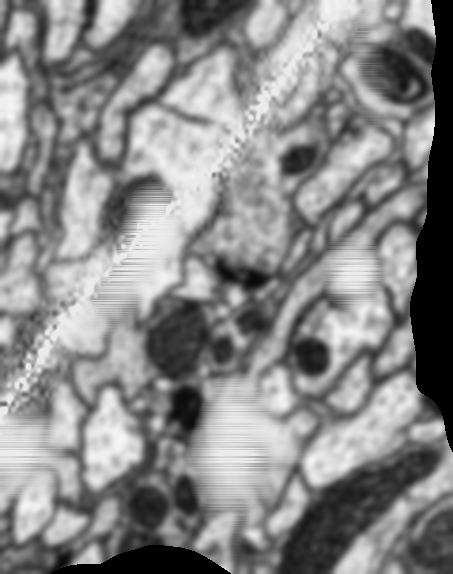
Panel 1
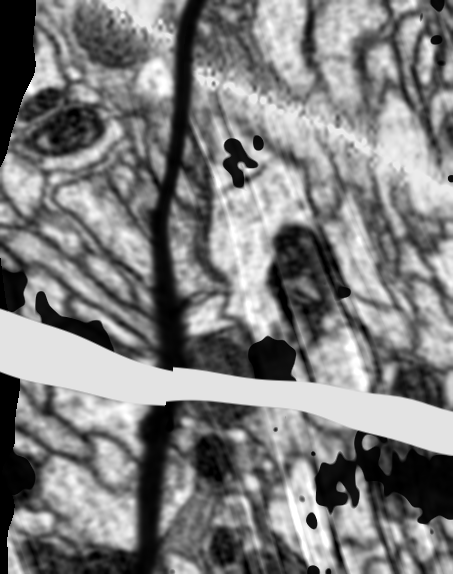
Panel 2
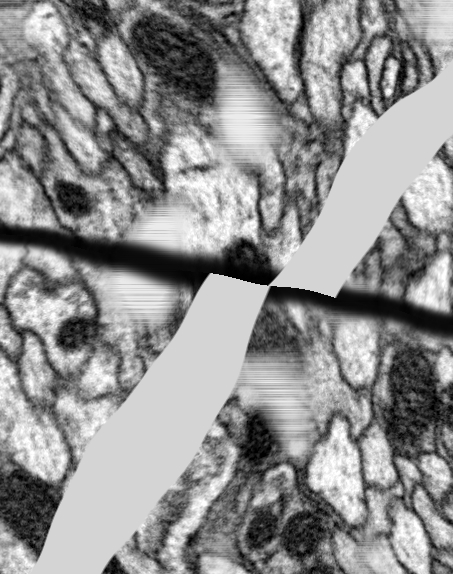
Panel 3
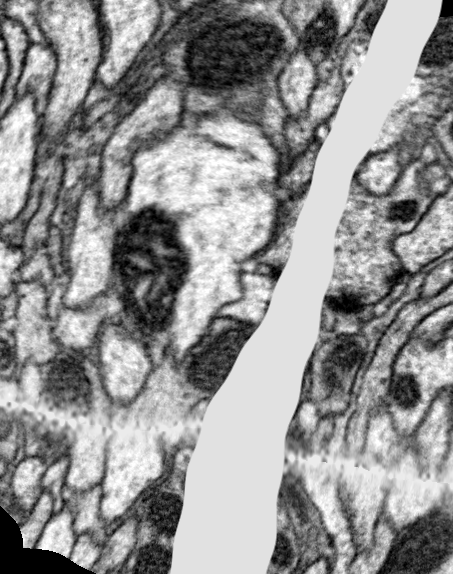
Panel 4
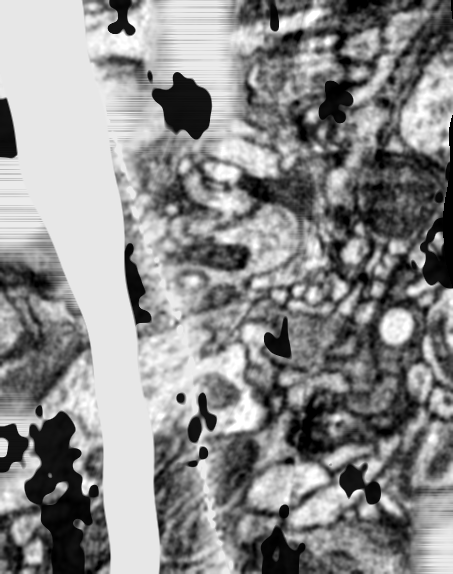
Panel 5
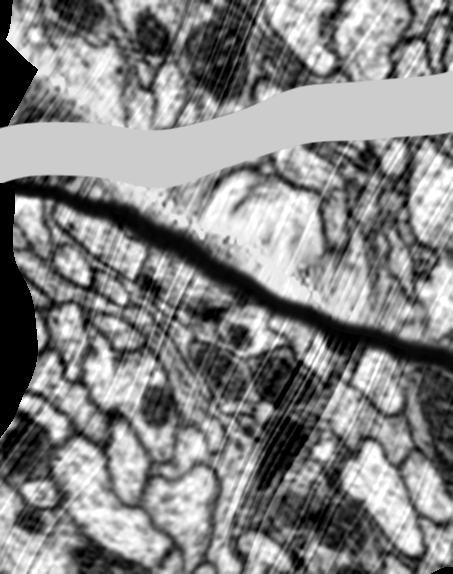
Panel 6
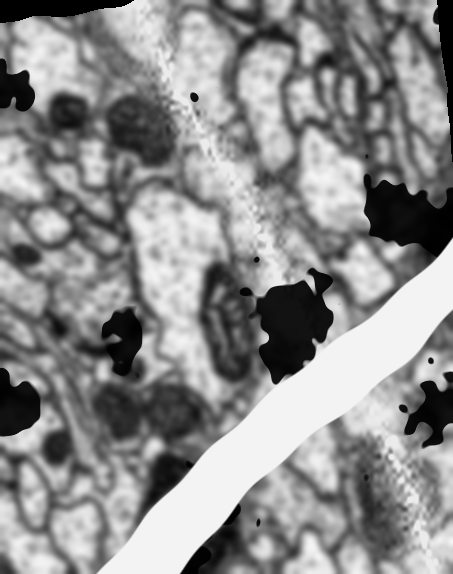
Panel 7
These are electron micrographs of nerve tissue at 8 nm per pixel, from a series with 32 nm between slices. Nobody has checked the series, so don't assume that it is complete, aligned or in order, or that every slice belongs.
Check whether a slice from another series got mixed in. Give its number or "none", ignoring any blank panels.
5

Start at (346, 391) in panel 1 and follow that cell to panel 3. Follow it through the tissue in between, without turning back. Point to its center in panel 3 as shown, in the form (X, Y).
(39, 378)

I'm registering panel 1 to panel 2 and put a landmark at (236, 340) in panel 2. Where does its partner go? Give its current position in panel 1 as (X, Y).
(168, 312)

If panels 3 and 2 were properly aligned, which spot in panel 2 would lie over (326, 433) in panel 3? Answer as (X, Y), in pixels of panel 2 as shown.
(287, 478)

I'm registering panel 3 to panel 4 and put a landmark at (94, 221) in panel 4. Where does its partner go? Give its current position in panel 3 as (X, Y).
(285, 242)

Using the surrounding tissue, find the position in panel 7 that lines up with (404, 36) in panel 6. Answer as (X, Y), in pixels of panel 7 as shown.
(292, 67)

